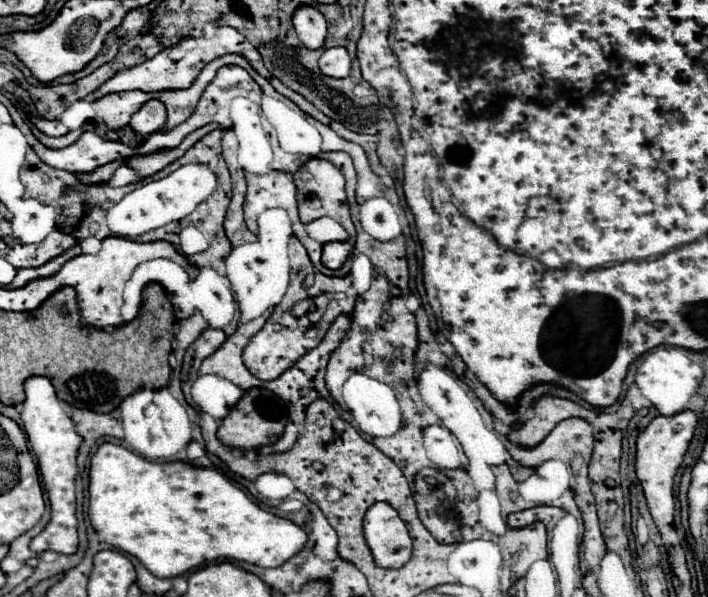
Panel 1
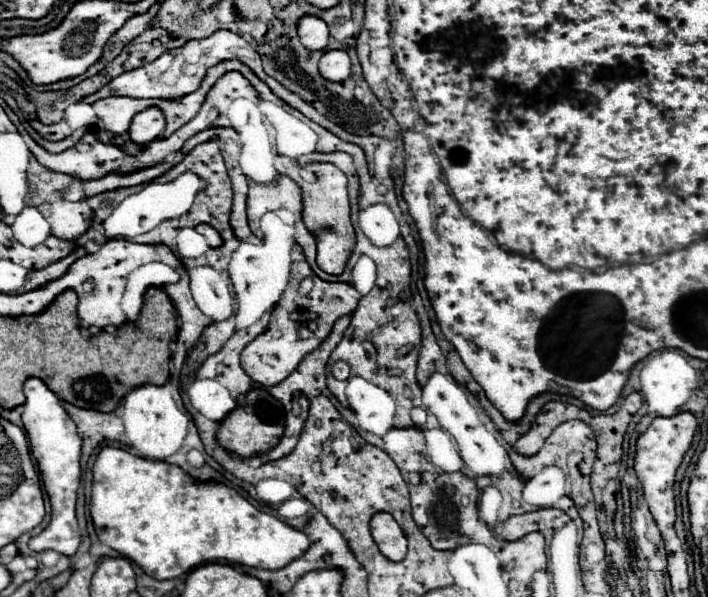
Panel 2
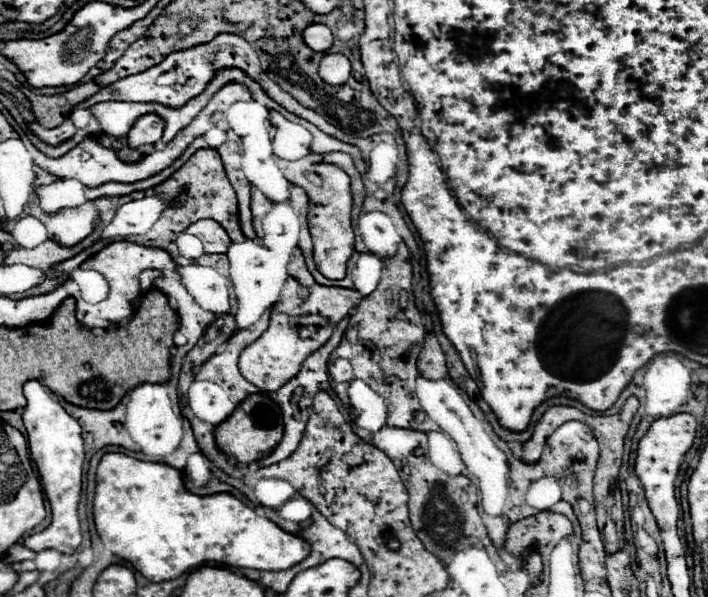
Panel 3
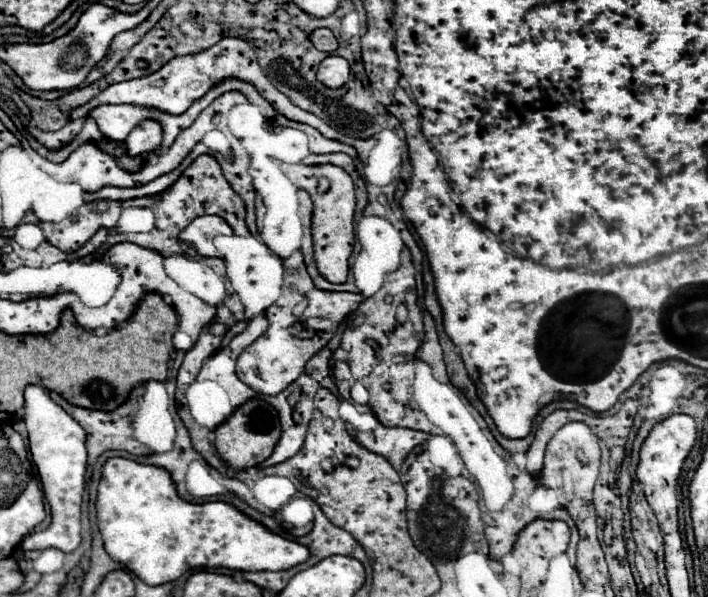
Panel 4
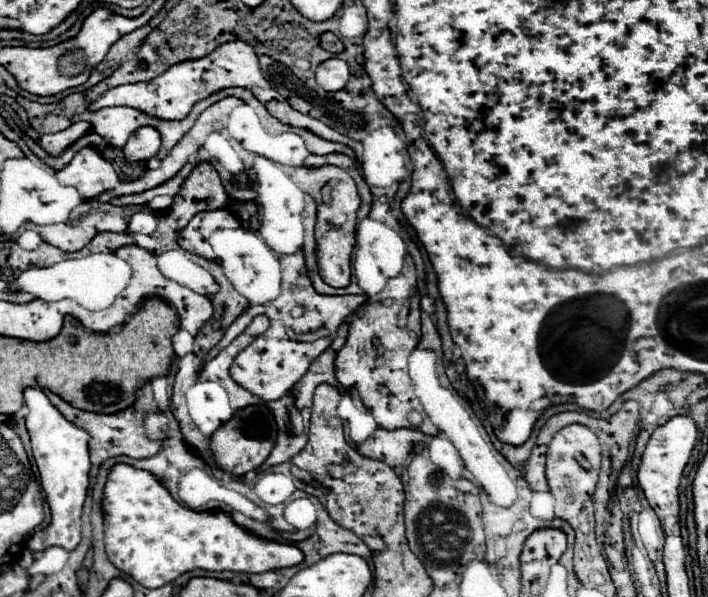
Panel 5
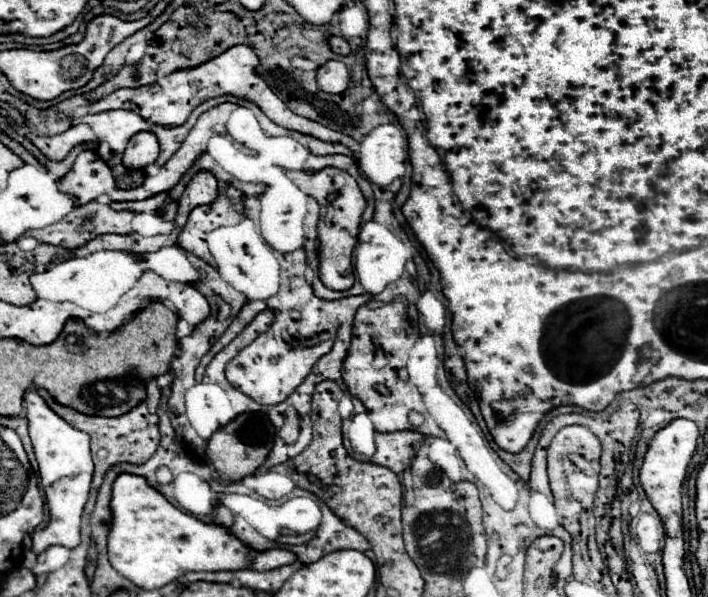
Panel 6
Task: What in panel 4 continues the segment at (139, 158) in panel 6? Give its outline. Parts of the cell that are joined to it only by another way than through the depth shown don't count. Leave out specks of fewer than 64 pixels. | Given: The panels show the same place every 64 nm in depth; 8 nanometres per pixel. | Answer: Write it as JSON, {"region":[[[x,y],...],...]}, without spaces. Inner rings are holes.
{"region":[[[142,120],[134,132],[126,138],[126,150],[130,156],[154,152],[162,142],[162,126],[156,120]]]}

